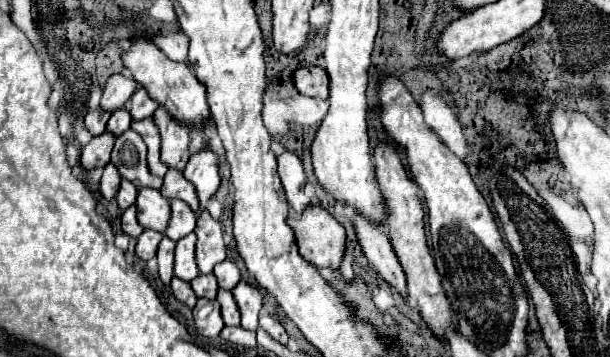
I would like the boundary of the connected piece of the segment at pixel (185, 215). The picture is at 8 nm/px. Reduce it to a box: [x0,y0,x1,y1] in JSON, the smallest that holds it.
[164,199,196,241]

